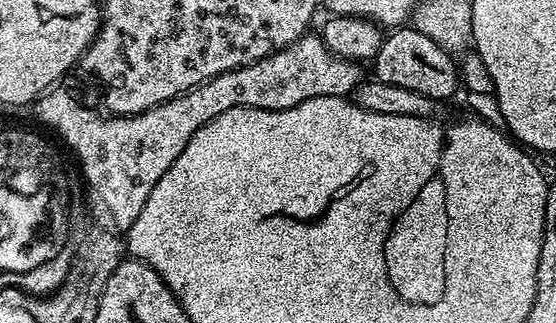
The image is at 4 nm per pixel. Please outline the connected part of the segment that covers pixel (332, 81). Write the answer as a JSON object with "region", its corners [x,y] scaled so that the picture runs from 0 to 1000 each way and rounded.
{"region":[[[550,99],[532,130],[466,183],[464,192],[451,195],[450,204],[401,223],[379,245],[378,254],[367,254],[362,266],[353,266],[351,276],[338,279],[333,291],[324,291],[322,300],[300,310],[254,353],[227,353],[223,359],[173,353],[171,344],[158,341],[142,307],[129,303],[121,282],[103,279],[110,272],[83,279],[67,307],[63,337],[67,337],[68,359],[74,362],[76,384],[103,402],[104,421],[131,461],[131,477],[138,486],[138,502],[146,511],[146,526],[153,536],[162,582],[182,610],[191,656],[203,672],[205,693],[201,690],[201,697],[212,715],[228,718],[236,706],[236,693],[243,693],[243,669],[250,669],[250,656],[257,656],[257,632],[264,632],[264,607],[272,607],[272,582],[279,582],[279,570],[286,570],[293,533],[300,533],[300,520],[308,520],[308,508],[315,508],[322,471],[329,471],[329,458],[336,458],[344,421],[351,421],[351,409],[358,409],[358,396],[371,390],[381,365],[424,328],[450,328],[475,341],[514,341],[516,334],[531,334],[531,322],[545,322],[545,310],[554,303],[572,303],[574,297],[617,303],[633,294],[649,263],[653,251],[649,217],[651,207],[644,195],[601,173],[588,149],[588,136],[568,102]]]}

